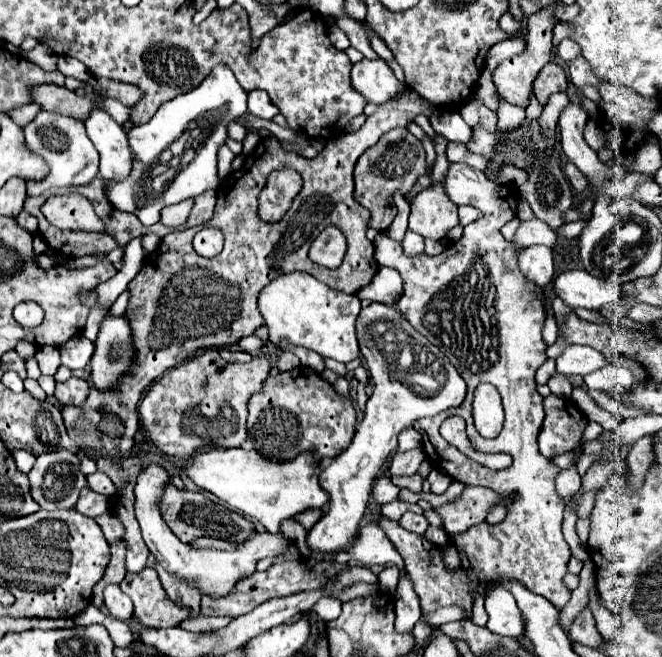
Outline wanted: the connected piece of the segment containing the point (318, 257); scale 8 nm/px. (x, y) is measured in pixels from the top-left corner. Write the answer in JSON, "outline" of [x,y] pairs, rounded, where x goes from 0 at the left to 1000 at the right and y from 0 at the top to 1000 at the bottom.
{"outline":[[[497,342],[473,367],[473,373],[467,379],[467,391],[470,391],[470,397],[476,397],[488,406],[506,409],[515,403],[521,382],[524,382],[524,364],[518,361],[518,352],[506,342]]]}

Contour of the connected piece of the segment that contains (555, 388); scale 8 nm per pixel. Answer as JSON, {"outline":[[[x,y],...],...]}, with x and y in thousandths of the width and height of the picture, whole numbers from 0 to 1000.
{"outline":[[[840,568],[831,575],[826,586],[834,600],[847,606],[863,604],[866,589],[852,571]]]}

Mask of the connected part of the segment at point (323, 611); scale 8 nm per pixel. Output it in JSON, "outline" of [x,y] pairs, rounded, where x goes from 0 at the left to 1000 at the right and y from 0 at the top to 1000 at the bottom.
{"outline":[[[486,909],[465,932],[479,936],[485,944],[498,947],[515,933],[517,916],[502,909]]]}

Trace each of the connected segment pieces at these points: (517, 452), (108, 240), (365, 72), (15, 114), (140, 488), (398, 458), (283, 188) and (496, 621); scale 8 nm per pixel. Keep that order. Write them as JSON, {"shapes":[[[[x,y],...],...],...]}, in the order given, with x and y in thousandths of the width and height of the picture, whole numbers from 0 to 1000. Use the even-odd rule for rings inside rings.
{"shapes":[[[[699,248],[678,254],[672,285],[681,306],[690,312],[711,312],[724,318],[730,330],[708,339],[699,361],[681,370],[666,388],[648,391],[636,385],[618,394],[609,388],[606,370],[582,358],[566,361],[566,394],[573,403],[594,406],[609,422],[603,473],[639,513],[672,537],[705,583],[699,616],[657,635],[633,638],[627,653],[639,662],[639,683],[660,714],[669,714],[702,738],[730,738],[760,753],[784,753],[781,763],[769,769],[760,796],[727,796],[681,817],[693,845],[705,848],[696,851],[696,863],[711,884],[736,890],[754,881],[775,881],[805,903],[826,909],[838,924],[853,924],[863,912],[863,896],[850,887],[850,878],[860,872],[856,857],[863,839],[847,808],[853,763],[838,744],[838,726],[847,714],[820,696],[811,680],[823,626],[820,604],[811,595],[808,565],[826,549],[826,525],[817,510],[823,495],[820,455],[814,452],[817,437],[796,428],[784,409],[784,385],[790,379],[778,379],[778,373],[757,358],[757,346],[781,330],[781,315],[769,306],[769,291],[760,288],[757,300],[757,282],[739,275],[730,260]],[[718,583],[745,583],[760,604],[763,647],[748,668],[727,665],[715,647],[711,610]],[[681,632],[696,632],[705,641],[705,665],[715,680],[724,680],[724,686],[733,689],[769,689],[775,693],[775,708],[745,717],[675,674],[663,662],[663,647]]],[[[68,297],[62,300],[41,300],[38,303],[38,321],[53,327],[59,333],[59,358],[68,370],[74,370],[74,379],[83,379],[95,391],[125,391],[140,385],[165,385],[177,379],[177,367],[162,355],[131,355],[131,352],[92,352],[80,346],[68,327],[62,324],[62,312],[68,309]]],[[[551,87],[536,96],[530,108],[530,126],[542,142],[551,145],[557,157],[585,157],[606,135],[591,102],[576,87]]],[[[47,157],[47,160],[35,160],[32,166],[17,166],[17,172],[11,172],[26,190],[41,190],[44,184],[50,184],[53,181],[53,175],[59,172],[62,166],[59,166],[59,160],[53,163],[53,157]]],[[[231,702],[222,711],[213,714],[207,735],[204,735],[204,787],[213,799],[216,808],[216,820],[225,833],[225,839],[234,845],[234,851],[261,875],[267,875],[270,881],[282,881],[292,884],[307,903],[316,903],[322,909],[334,909],[343,906],[352,890],[370,878],[379,875],[385,869],[385,857],[397,848],[409,848],[409,845],[424,845],[431,842],[431,836],[437,836],[437,823],[427,817],[427,811],[388,811],[379,823],[370,823],[358,839],[319,839],[319,836],[292,836],[282,826],[273,826],[258,805],[252,802],[252,796],[246,793],[243,781],[240,781],[240,763],[246,756],[246,744],[252,744],[252,738],[258,735],[258,726],[252,720],[252,714]]],[[[636,680],[621,683],[621,686],[600,686],[591,699],[591,723],[624,723],[633,708],[642,702],[642,689]]],[[[440,257],[409,263],[391,303],[391,327],[397,336],[421,336],[455,288],[455,269]]],[[[745,890],[733,900],[733,930],[739,936],[736,957],[760,970],[787,970],[790,967],[790,933],[778,921],[772,900],[757,890]]]]}

